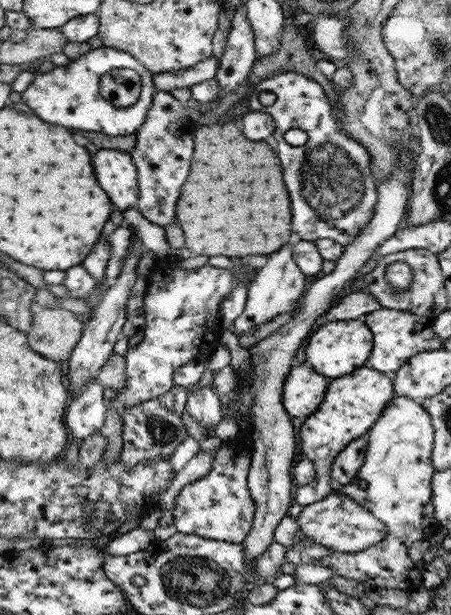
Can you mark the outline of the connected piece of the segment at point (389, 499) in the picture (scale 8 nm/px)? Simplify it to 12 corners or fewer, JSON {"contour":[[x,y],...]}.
{"contour":[[397,395],[335,486],[386,537],[319,563],[366,591],[422,588],[408,552],[434,523],[435,430]]}

